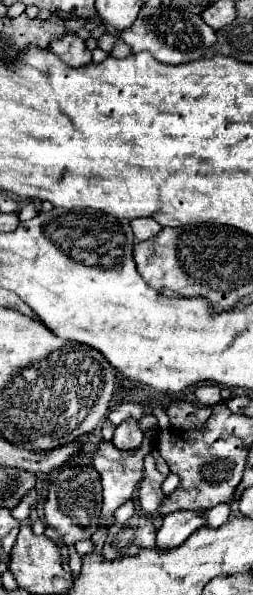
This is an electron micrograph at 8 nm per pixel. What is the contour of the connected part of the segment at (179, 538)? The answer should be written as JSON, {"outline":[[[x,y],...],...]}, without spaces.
{"outline":[[[179,510],[163,518],[163,526],[157,532],[157,548],[181,546],[197,528],[205,526],[201,510]]]}

